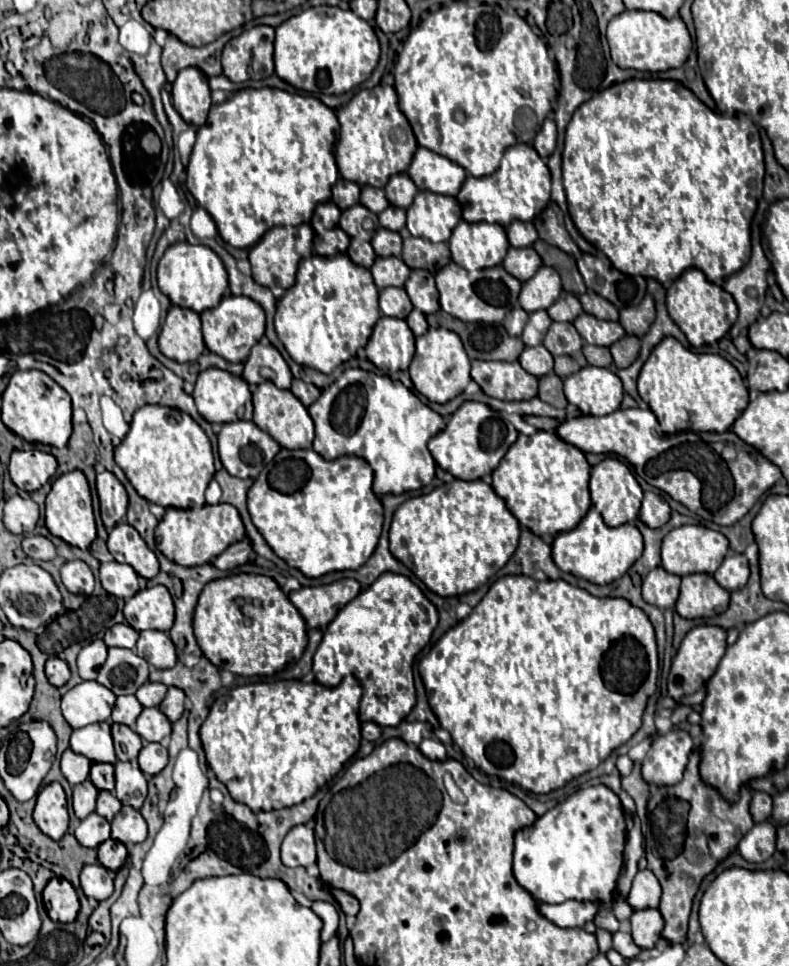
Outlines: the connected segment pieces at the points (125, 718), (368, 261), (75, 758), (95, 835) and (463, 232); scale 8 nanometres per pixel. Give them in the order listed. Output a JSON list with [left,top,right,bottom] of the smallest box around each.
[[111,695,143,729],[347,237,375,269],[61,749,91,785],[75,813,111,847],[449,221,507,271]]

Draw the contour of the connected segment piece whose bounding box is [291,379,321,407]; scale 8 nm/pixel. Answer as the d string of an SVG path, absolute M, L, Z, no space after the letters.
M295 379L293 381L293 385L291 385L291 391L293 391L293 395L305 405L305 407L309 407L319 395L321 395L321 391L315 387L315 385L309 385L309 383L303 383L301 379Z

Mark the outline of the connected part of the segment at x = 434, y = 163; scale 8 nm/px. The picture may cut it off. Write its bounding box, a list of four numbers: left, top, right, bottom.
[407,147,467,197]

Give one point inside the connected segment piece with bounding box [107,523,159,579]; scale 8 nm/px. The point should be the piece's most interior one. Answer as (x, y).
(124, 543)

